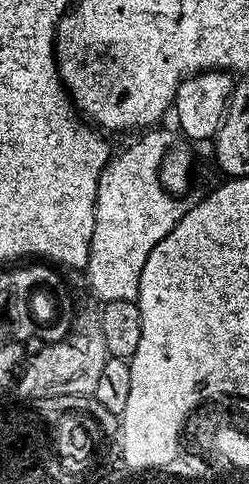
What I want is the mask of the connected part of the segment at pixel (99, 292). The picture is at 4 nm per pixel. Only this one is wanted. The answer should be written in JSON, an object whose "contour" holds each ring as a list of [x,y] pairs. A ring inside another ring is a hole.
{"contour":[[[153,127],[139,134],[133,145],[113,156],[98,179],[94,211],[94,235],[90,239],[88,285],[100,303],[136,301],[140,296],[142,267],[150,251],[174,231],[186,208],[179,196],[167,193],[160,182],[162,159],[177,144],[177,134],[165,127]]]}

